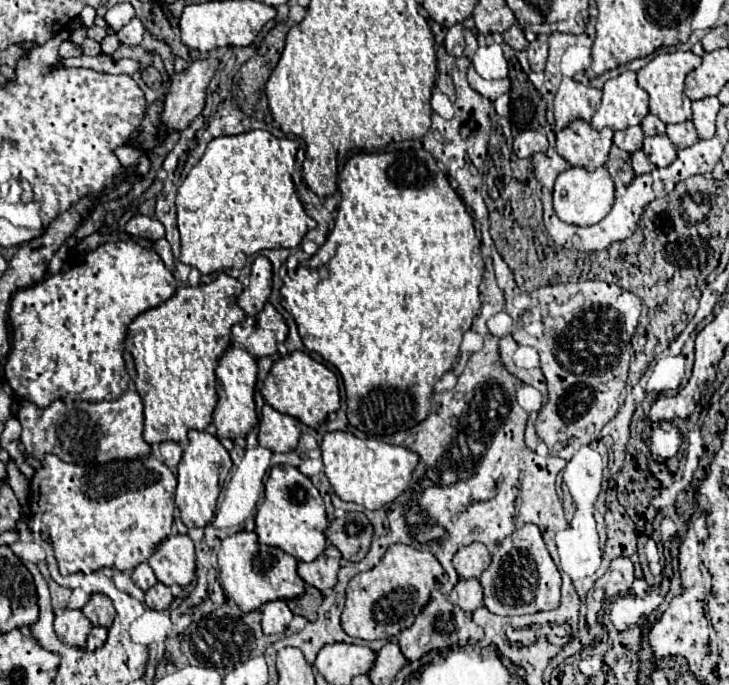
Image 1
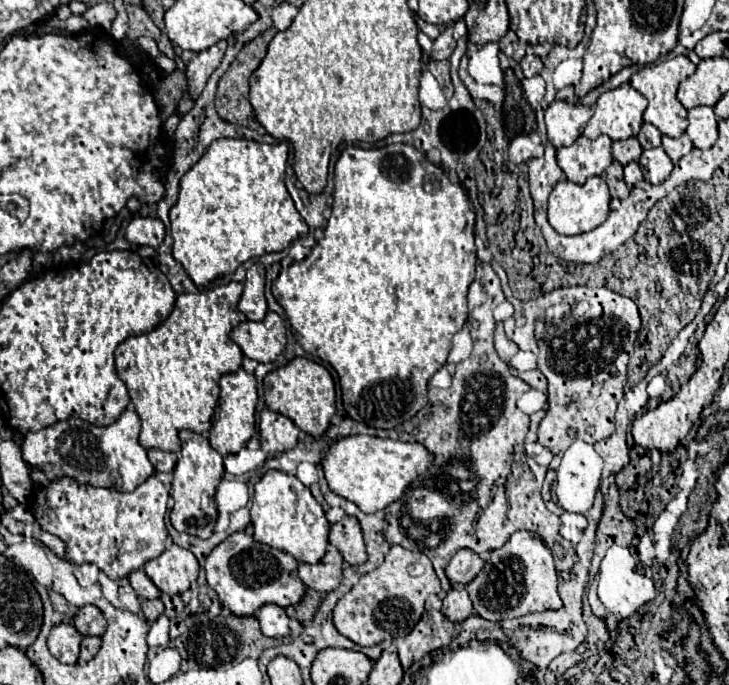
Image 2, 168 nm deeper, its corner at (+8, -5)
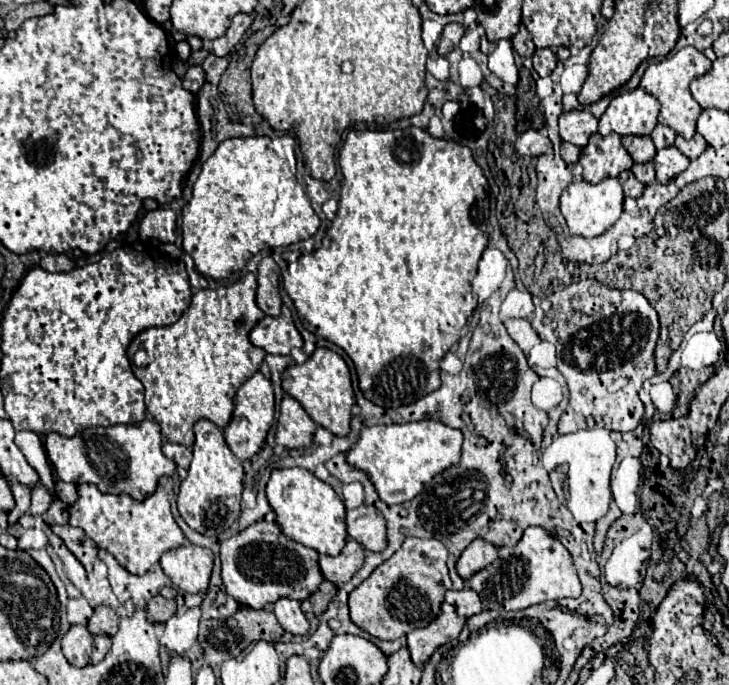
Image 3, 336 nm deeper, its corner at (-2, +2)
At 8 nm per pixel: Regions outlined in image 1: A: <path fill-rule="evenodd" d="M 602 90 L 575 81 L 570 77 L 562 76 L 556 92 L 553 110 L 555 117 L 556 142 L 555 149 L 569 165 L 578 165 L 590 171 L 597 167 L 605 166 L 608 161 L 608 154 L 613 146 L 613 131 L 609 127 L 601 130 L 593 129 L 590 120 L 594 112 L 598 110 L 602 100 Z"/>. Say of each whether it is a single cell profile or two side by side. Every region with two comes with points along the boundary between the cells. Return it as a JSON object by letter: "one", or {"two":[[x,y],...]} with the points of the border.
{"A":{"two":[[589,122],[583,118],[575,118],[562,128],[556,130]]}}

